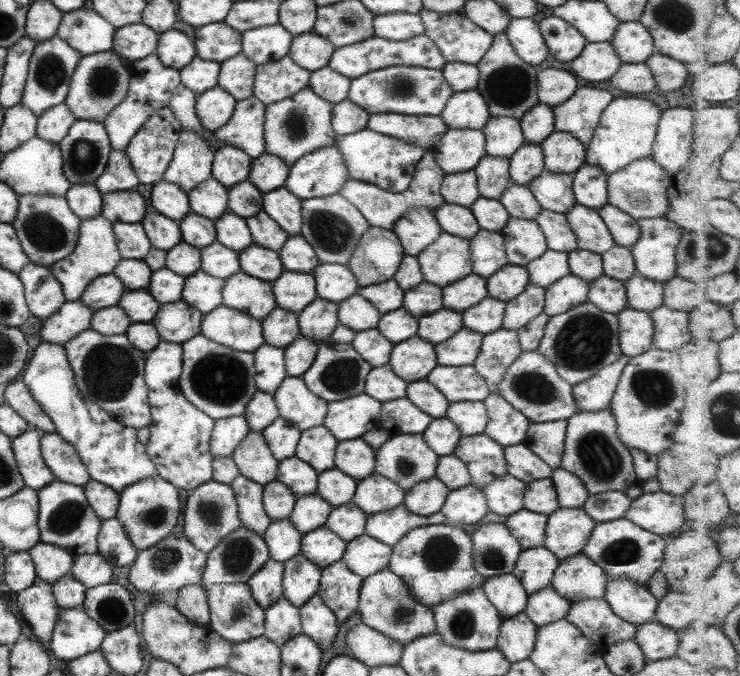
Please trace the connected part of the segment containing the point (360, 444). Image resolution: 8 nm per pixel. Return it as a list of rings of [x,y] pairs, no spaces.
[[[361,438],[343,440],[336,445],[333,467],[356,481],[361,480],[374,471],[374,452]]]

